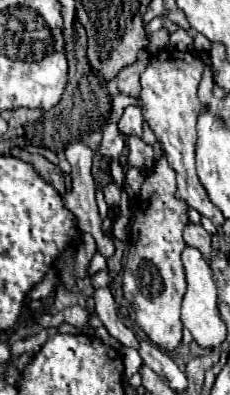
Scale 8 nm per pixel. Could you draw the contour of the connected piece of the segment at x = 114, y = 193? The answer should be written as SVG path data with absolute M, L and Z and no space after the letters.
M109 182L105 188L103 188L103 192L105 192L105 200L107 200L107 204L109 204L109 208L117 208L119 206L119 188L113 184L113 182Z

